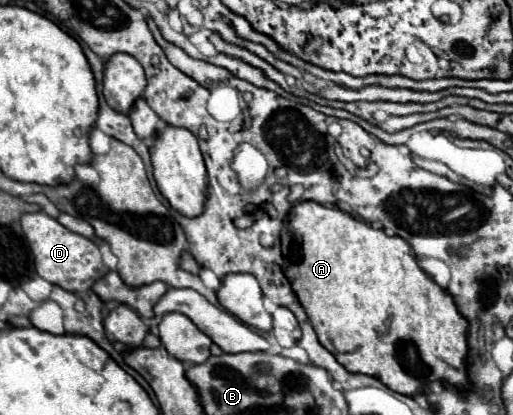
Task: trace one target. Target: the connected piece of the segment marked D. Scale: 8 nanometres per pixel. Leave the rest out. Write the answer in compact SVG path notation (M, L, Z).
M37 211L23 215L21 227L33 251L35 271L49 283L59 285L61 289L71 293L85 293L93 287L93 283L97 283L101 277L109 273L109 269L101 261L101 253L95 241L65 229L57 219L49 217L47 213Z

